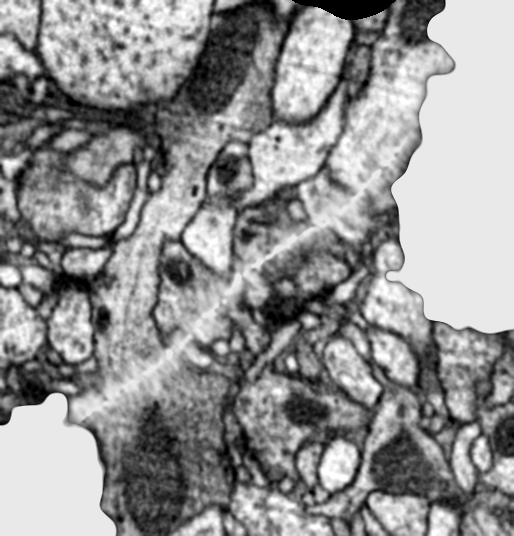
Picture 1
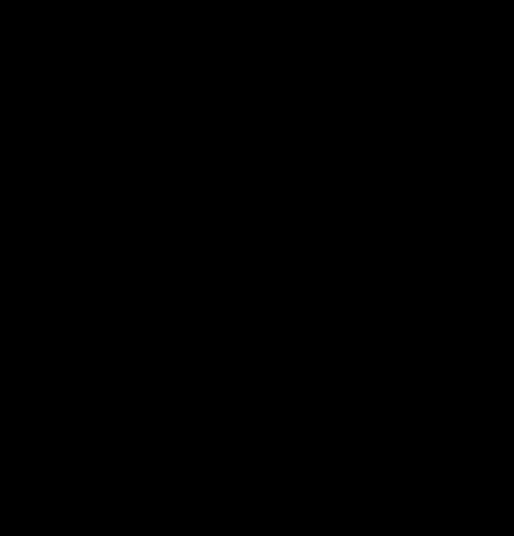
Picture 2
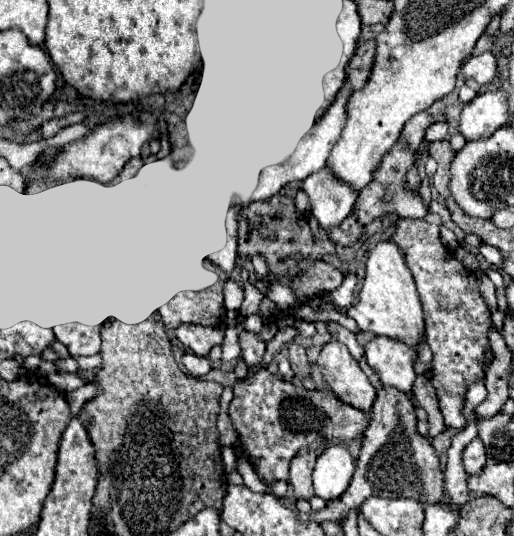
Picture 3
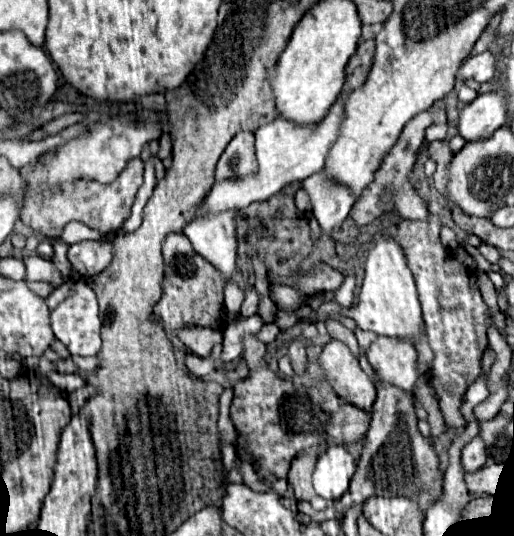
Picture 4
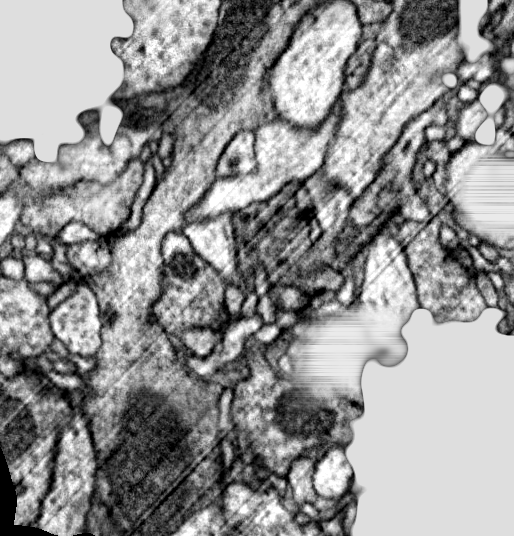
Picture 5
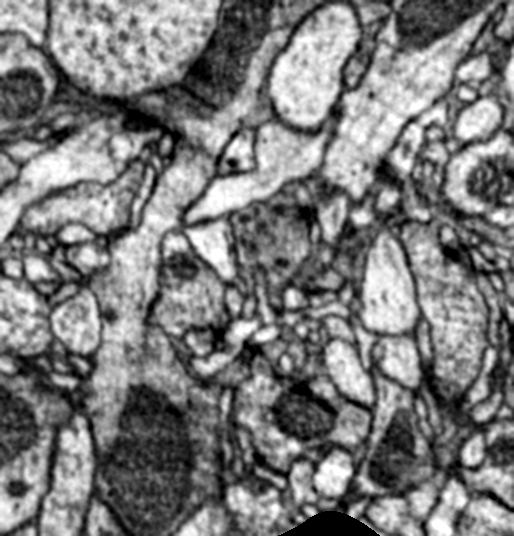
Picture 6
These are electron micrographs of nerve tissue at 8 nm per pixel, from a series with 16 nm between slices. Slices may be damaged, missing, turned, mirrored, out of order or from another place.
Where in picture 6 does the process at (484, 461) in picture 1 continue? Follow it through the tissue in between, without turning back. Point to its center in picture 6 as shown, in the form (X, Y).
(472, 453)

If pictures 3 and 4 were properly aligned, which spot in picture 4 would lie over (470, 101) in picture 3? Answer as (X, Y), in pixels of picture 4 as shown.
(470, 101)

